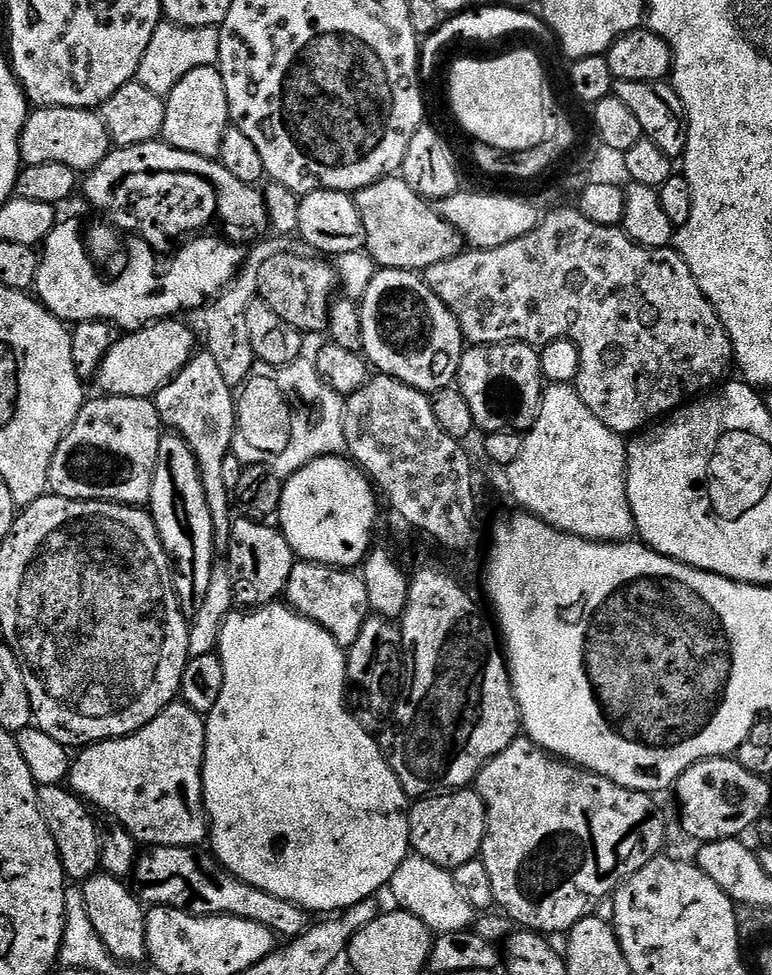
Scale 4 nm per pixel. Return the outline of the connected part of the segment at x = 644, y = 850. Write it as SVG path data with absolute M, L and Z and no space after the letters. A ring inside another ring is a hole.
M518 738L514 742L510 742L510 746L506 746L506 750L499 752L493 760L490 760L484 764L484 768L481 769L480 773L476 776L474 781L475 791L479 792L482 802L484 803L484 809L488 812L488 825L486 826L486 832L484 834L484 844L480 847L479 859L483 860L486 866L486 874L490 876L490 886L494 886L494 898L496 899L496 904L498 908L501 908L506 915L512 920L517 920L519 927L524 930L531 930L534 932L539 932L541 934L552 934L548 932L561 932L561 934L567 933L570 928L575 926L580 919L585 916L591 916L597 911L596 903L599 900L607 901L609 897L615 893L616 888L619 884L626 878L630 878L630 874L634 874L638 870L642 870L642 866L646 866L646 862L650 862L655 856L661 855L662 849L660 848L664 844L664 820L660 817L660 812L656 809L656 804L651 795L646 792L635 792L629 788L623 788L618 786L614 782L610 782L604 776L598 776L595 772L585 772L583 768L577 768L576 765L567 763L547 752L543 748L538 747L533 740L527 738Z

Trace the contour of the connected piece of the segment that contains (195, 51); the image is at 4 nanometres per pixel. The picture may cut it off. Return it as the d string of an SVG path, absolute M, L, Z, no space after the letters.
M161 22L158 30L154 30L154 38L150 38L150 46L146 46L146 54L142 54L142 62L136 71L136 80L153 94L167 97L190 70L198 70L202 66L217 67L220 62L220 34L216 28L183 28L180 24Z

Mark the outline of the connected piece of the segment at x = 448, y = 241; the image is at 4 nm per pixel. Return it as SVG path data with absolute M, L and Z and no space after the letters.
M389 174L383 180L376 180L355 193L354 199L358 214L362 214L364 248L380 268L420 274L425 268L446 262L462 251L460 233L399 175Z

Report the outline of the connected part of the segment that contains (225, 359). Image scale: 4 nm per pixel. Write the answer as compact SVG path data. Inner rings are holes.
M274 234L271 237L265 237L262 241L249 247L245 255L245 263L237 273L236 279L205 307L202 314L204 315L207 351L216 361L226 384L233 388L240 387L244 383L252 365L256 362L253 346L250 343L250 334L247 333L246 307L259 295L258 273L262 264L269 258L276 258L280 253L297 255L298 258L310 258L316 254L309 243L293 235Z

